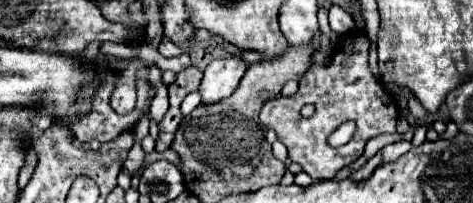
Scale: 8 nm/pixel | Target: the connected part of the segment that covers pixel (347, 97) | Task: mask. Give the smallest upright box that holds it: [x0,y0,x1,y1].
[261,35,399,181]

